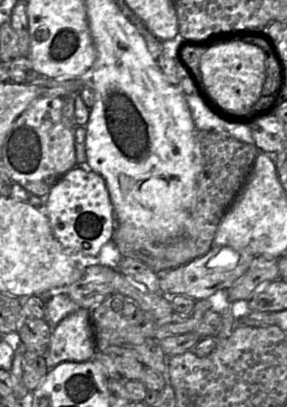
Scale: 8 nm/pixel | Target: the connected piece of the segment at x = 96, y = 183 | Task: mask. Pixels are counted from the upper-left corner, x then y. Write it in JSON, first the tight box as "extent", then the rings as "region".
{"extent":[46,166,116,256],"region":[[[80,166],[65,173],[52,187],[46,197],[46,216],[61,246],[83,256],[98,256],[101,248],[113,240],[116,229],[114,207],[104,178]]]}

